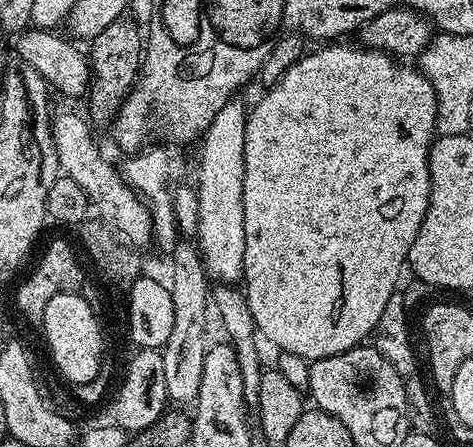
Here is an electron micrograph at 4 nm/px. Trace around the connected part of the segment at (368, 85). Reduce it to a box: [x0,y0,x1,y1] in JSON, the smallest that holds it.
[242,43,437,362]

